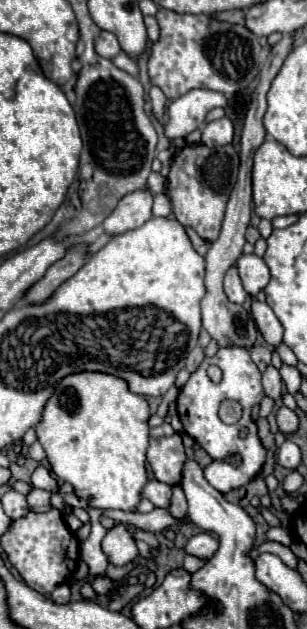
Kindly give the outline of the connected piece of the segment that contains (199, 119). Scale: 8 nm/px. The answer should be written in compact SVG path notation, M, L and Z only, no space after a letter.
M190 90L168 106L168 124L164 134L170 140L186 138L204 126L206 114L216 106L226 106L224 94L212 90Z

